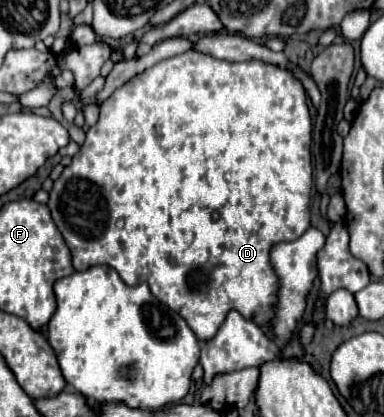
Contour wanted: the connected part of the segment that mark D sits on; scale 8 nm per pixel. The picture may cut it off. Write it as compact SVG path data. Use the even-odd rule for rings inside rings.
M187 50L179 56L159 60L155 66L133 76L127 84L123 84L107 100L103 100L99 108L101 108L101 114L97 124L87 130L87 138L79 154L73 156L73 162L63 170L59 180L55 180L53 190L49 194L49 204L47 204L59 232L63 234L73 254L74 269L87 270L97 264L107 264L119 272L125 284L133 286L145 280L151 292L163 304L169 304L187 320L189 328L195 332L199 340L213 338L231 308L239 310L245 318L251 318L263 328L267 328L269 324L267 320L271 318L271 306L277 300L275 298L277 276L269 262L269 250L273 248L273 244L299 238L309 228L309 202L311 202L313 189L311 164L313 125L309 106L307 106L307 94L301 80L297 80L289 68L265 64L261 60L227 62L227 60L217 60L209 54ZM213 210L219 214L217 220L211 218ZM119 218L125 220L123 230L115 226Z

